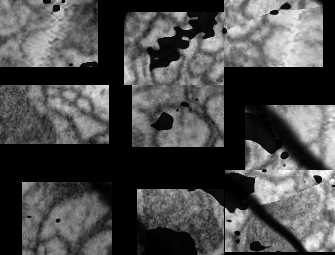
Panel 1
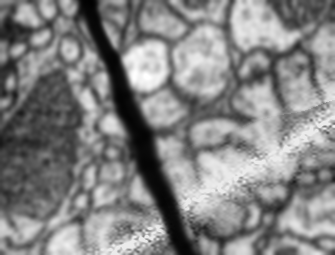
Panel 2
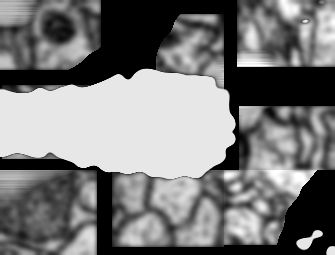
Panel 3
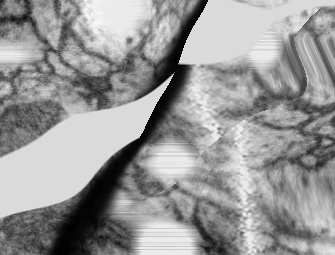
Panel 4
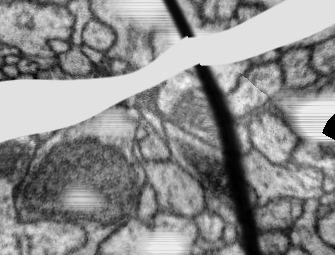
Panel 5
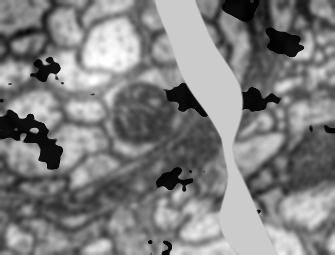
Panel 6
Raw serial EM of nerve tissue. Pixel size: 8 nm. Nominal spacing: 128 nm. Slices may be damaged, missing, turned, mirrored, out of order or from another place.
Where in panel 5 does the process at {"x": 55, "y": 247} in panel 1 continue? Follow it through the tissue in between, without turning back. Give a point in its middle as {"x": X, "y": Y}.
{"x": 211, "y": 227}

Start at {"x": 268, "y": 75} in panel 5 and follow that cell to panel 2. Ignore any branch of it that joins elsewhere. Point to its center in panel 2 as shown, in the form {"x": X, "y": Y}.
{"x": 255, "y": 101}

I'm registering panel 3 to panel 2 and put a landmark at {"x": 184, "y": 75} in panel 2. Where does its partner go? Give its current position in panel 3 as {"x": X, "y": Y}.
{"x": 173, "y": 229}

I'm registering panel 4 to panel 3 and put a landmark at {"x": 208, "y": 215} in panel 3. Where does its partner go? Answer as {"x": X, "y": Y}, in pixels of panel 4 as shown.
{"x": 172, "y": 116}

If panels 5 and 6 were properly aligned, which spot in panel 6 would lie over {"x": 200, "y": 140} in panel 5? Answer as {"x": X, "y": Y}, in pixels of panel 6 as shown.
{"x": 184, "y": 129}

